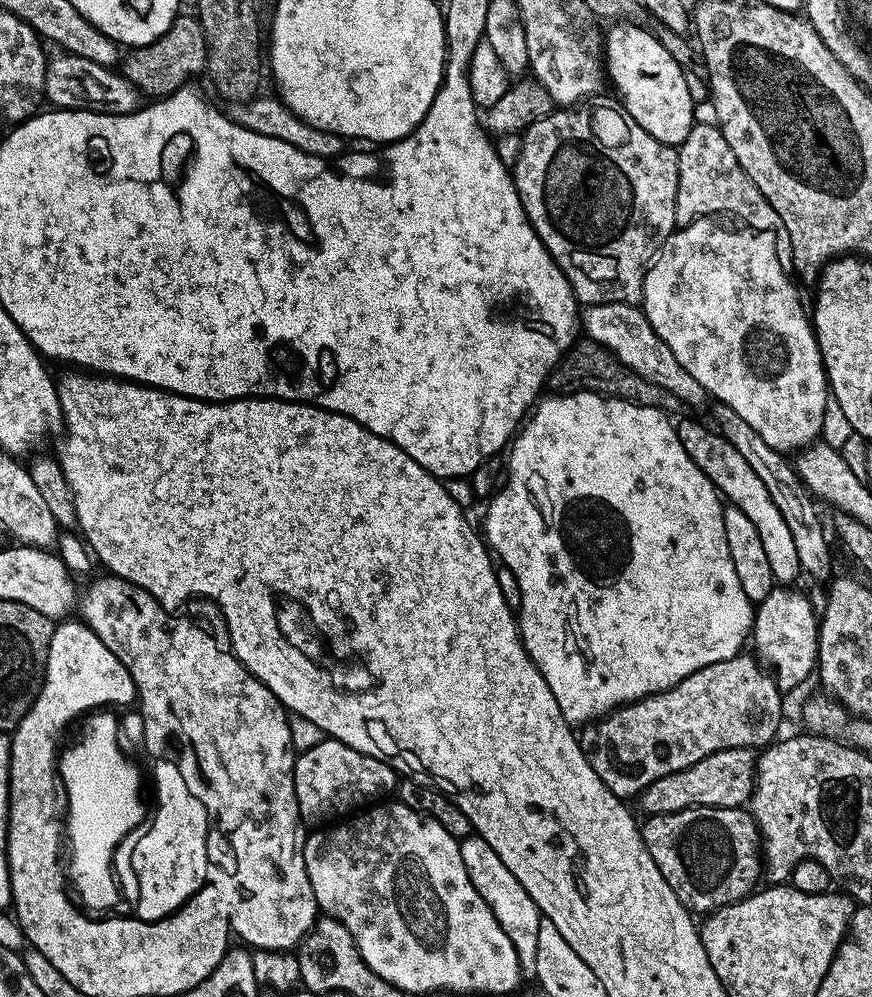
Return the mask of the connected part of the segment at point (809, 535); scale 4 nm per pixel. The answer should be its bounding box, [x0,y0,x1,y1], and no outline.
[710,403,833,581]

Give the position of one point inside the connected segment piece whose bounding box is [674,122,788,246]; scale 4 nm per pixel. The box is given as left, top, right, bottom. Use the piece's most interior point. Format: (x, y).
(710, 180)

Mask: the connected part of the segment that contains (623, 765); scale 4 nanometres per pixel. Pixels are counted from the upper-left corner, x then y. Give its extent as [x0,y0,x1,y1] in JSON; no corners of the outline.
[578,654,784,797]

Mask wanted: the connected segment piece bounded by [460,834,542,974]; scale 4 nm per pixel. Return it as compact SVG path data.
M469 834L460 840L460 853L462 862L466 862L466 874L470 874L470 882L474 882L474 890L482 894L482 902L490 906L494 918L498 918L498 926L506 930L506 938L514 942L514 950L518 956L521 973L532 974L536 971L536 959L538 958L538 930L540 929L540 908L526 894L522 882L506 870L502 858L494 854L494 850L481 836Z

